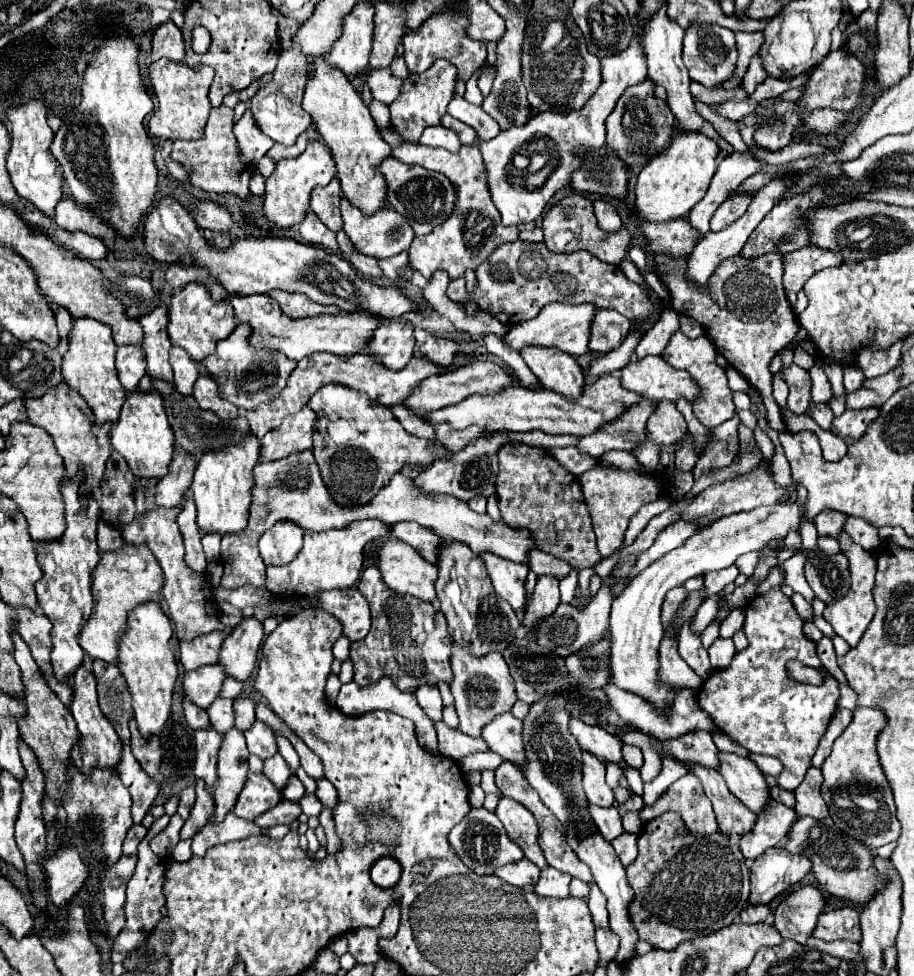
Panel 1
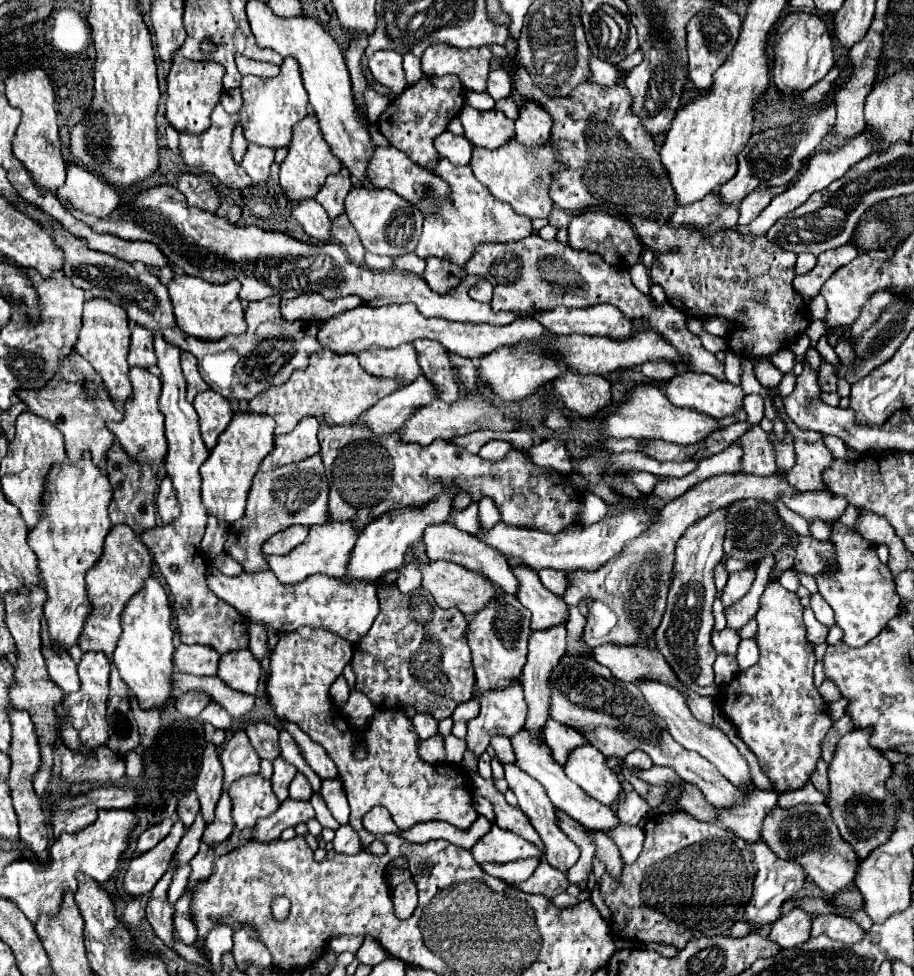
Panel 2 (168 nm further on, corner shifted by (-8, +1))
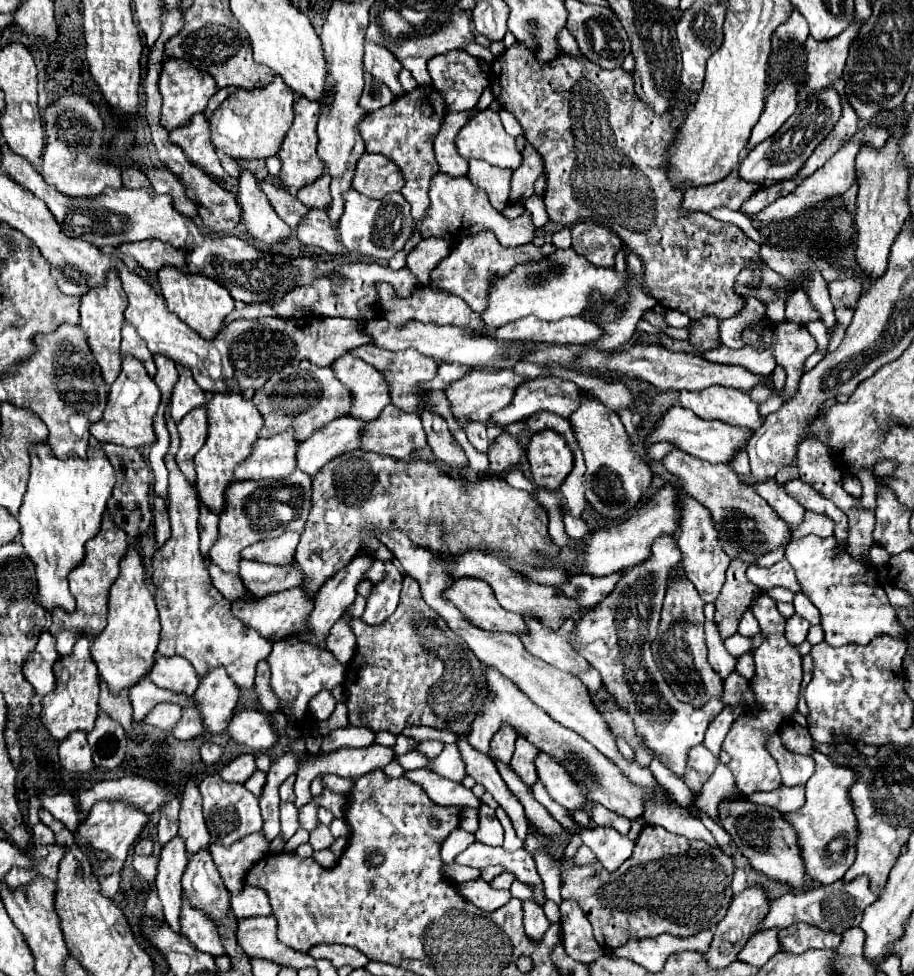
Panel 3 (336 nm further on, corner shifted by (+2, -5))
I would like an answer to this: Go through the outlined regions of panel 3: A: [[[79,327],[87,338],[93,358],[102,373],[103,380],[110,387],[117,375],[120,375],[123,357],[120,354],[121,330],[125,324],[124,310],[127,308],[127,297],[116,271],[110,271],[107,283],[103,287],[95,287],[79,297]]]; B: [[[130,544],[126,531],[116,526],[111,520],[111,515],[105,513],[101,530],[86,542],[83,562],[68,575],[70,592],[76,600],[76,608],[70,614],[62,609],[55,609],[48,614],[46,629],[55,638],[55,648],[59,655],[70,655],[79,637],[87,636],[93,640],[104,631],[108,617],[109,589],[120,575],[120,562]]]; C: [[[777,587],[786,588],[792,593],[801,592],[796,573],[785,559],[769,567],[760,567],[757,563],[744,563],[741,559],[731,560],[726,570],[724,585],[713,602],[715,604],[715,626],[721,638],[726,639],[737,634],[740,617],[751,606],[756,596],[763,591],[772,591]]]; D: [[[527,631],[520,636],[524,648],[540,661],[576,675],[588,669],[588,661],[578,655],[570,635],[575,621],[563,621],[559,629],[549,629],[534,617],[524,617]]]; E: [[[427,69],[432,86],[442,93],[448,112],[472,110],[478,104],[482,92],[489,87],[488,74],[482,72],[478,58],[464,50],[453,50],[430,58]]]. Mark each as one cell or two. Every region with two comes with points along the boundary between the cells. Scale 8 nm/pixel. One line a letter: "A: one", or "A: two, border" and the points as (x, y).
A: one
B: one
C: two, border (749, 563), (744, 575), (762, 591)
D: one
E: one

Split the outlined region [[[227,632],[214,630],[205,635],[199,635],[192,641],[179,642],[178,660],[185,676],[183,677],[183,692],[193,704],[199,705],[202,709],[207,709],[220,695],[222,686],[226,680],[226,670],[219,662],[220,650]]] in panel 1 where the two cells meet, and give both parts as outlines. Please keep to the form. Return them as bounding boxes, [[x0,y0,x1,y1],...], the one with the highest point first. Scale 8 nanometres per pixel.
[[178,630,227,671],[183,662,226,709]]

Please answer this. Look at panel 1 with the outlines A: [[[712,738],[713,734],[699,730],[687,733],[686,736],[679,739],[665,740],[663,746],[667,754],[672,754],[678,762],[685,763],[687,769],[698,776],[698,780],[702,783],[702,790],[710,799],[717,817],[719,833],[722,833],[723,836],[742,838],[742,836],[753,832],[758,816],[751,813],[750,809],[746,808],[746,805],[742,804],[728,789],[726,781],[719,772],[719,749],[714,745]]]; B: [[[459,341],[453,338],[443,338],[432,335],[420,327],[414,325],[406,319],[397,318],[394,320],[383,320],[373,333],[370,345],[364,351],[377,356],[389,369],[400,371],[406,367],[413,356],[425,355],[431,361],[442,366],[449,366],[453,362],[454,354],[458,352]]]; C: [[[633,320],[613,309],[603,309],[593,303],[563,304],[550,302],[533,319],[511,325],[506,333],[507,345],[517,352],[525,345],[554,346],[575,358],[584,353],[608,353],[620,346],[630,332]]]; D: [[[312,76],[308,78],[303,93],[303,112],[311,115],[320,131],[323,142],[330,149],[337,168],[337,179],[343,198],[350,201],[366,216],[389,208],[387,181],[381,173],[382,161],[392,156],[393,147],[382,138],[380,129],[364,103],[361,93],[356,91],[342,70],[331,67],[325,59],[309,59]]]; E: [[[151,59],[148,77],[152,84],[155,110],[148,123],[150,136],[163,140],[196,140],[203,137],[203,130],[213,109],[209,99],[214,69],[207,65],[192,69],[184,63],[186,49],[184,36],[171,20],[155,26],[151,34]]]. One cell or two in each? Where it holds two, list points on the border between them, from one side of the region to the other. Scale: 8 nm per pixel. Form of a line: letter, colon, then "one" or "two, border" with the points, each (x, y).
A: two, border (686, 765), (695, 764), (718, 771)
B: two, border (414, 328), (412, 333), (415, 355)
C: two, border (599, 308), (592, 319), (590, 327), (589, 350)
D: one
E: two, border (152, 62), (162, 57), (176, 62), (183, 62)

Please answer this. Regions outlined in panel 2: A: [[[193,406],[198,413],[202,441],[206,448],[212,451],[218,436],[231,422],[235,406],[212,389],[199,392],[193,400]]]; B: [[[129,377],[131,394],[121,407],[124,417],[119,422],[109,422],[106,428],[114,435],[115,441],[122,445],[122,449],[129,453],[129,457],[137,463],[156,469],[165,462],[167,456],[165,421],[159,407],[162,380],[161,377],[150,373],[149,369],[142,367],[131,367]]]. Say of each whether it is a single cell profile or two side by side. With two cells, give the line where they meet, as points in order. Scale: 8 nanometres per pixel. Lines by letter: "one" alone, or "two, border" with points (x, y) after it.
A: one
B: one

